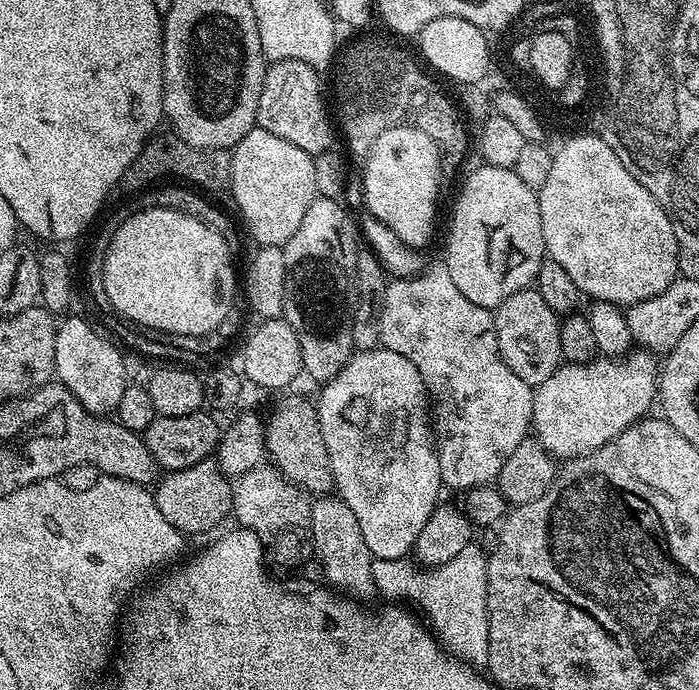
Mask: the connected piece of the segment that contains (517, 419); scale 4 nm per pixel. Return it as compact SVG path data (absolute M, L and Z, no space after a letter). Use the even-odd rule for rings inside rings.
M440 262L433 268L425 267L417 275L387 281L378 313L378 327L380 344L414 362L418 374L422 374L424 387L428 389L434 405L434 443L441 485L445 489L467 490L480 484L492 484L502 470L502 462L506 462L506 458L510 458L529 435L534 391L533 385L522 382L522 378L506 366L498 350L495 315L470 302L470 298L454 286L447 263Z

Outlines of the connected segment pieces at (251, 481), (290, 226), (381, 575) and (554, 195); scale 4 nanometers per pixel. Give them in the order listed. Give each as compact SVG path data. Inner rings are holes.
M264 462L240 476L234 484L232 493L232 511L234 520L239 527L250 524L256 532L263 535L264 540L276 549L280 559L295 559L297 554L307 553L310 548L311 508L313 501L309 499L303 488L291 484L284 475L271 463Z
M254 126L231 149L232 154L232 183L230 193L236 199L236 208L248 227L248 232L257 241L257 245L284 245L285 242L302 226L302 218L313 200L317 199L315 188L315 159L306 150L298 150L298 146L290 146L286 138L274 138L266 130Z
M475 543L468 544L455 558L450 558L450 562L437 568L423 567L412 558L373 559L372 568L376 592L388 599L385 601L417 604L412 606L423 613L436 639L447 651L459 656L466 664L484 666L488 663L490 638L488 556L476 547Z
M599 135L576 136L573 140L566 141L560 149L555 149L550 166L550 175L546 178L546 186L538 189L538 195L540 213L542 214L542 238L544 239L544 251L547 259L558 262L558 266L562 266L562 270L566 270L566 274L570 274L570 278L574 278L574 286L578 286L580 293L587 299L589 296L589 301L631 306L643 300L660 296L662 290L669 288L678 279L681 258L680 247L678 246L678 238L674 234L674 226L670 222L666 210L662 210L662 206L654 198L654 194L650 194L650 190L646 190L646 186L642 186L642 182L638 182L638 178L634 178L634 174L630 174L630 170L626 170L626 166L622 166L618 154L614 154L612 147Z

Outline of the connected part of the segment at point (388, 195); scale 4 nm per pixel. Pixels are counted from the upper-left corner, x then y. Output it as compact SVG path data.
M386 129L369 150L364 168L363 207L368 214L385 223L402 242L420 250L432 236L440 184L440 152L434 141L420 129Z

